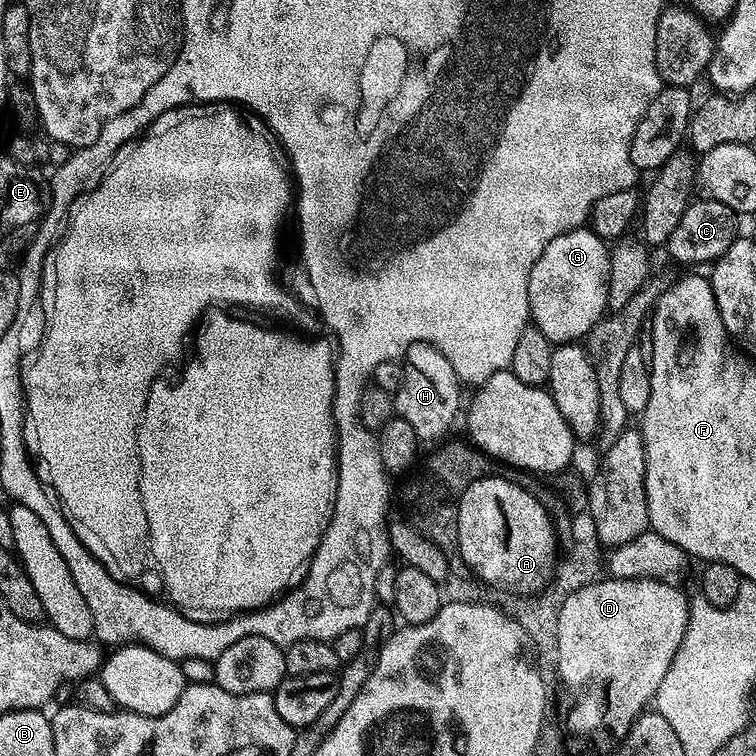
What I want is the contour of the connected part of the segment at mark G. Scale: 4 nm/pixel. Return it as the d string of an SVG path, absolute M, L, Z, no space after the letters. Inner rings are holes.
M588 226L558 234L542 250L534 270L530 270L528 314L534 327L542 330L552 345L583 341L589 330L604 319L609 311L611 257L609 245Z

